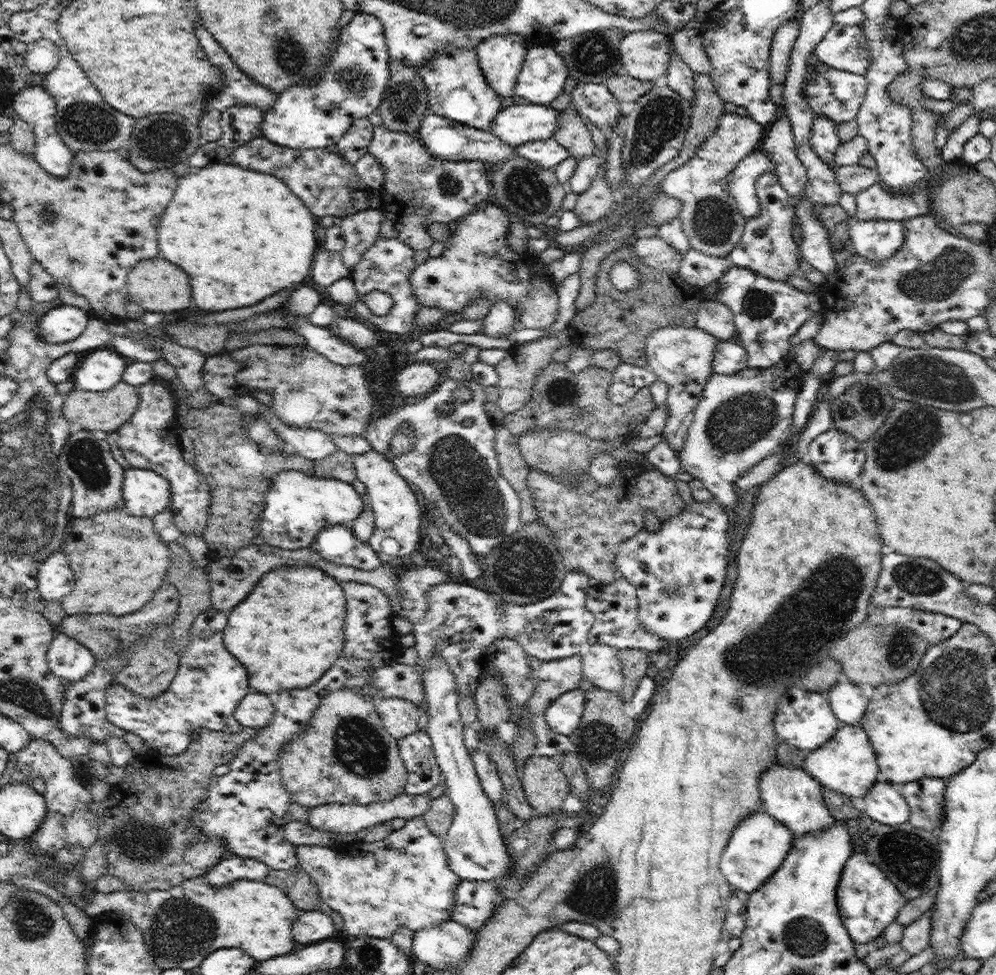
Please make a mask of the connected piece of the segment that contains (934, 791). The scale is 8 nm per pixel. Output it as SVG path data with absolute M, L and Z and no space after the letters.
M922 778L899 787L910 810L910 823L916 828L940 830L944 815L944 791L946 780Z

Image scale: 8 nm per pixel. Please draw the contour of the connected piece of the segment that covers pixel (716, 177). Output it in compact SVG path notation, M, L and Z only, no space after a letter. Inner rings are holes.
M725 112L716 125L714 134L708 137L697 153L680 168L669 172L659 190L682 202L679 219L691 248L708 256L728 257L742 238L747 217L739 209L728 188L729 174L746 156L759 149L767 126L750 117Z

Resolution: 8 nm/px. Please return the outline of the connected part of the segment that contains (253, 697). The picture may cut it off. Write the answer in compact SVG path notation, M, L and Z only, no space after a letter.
M248 693L236 707L234 718L245 728L265 728L274 718L275 704L266 693Z

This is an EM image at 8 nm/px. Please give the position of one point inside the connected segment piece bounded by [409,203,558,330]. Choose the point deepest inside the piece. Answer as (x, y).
(478, 259)

